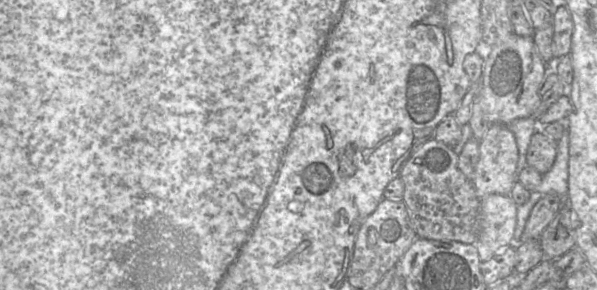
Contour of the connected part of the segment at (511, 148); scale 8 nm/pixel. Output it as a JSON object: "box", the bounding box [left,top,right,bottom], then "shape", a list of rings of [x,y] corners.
{"box":[471,124,518,199],"shape":[[[491,124],[479,143],[479,160],[471,182],[479,199],[488,194],[510,195],[516,180],[518,147],[504,124]]]}

